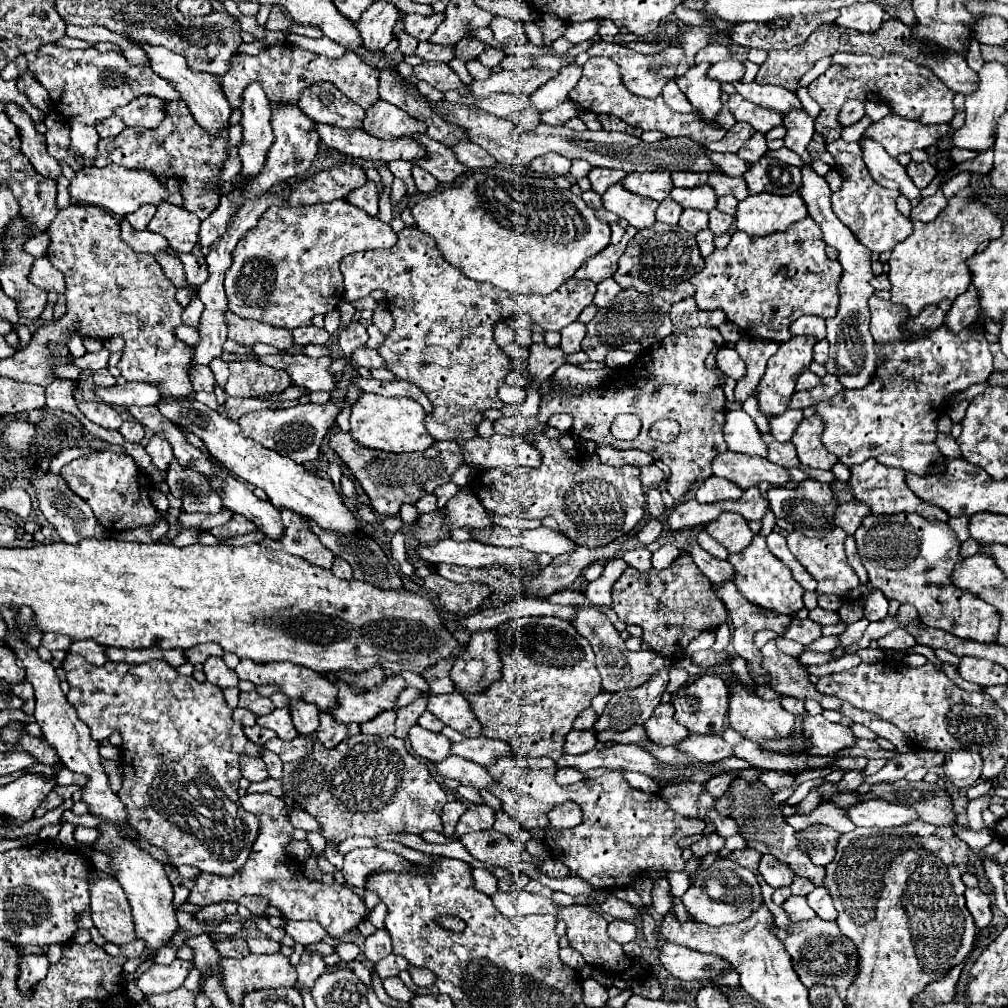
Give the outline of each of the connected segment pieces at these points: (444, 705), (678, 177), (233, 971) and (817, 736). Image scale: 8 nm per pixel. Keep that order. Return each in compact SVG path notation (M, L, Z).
M447 693L447 695L431 695L427 699L427 709L439 717L445 725L453 727L455 731L465 733L467 737L479 737L481 725L477 723L469 701L463 695Z
M673 171L671 179L673 179L673 185L689 187L689 189L707 183L707 175L705 173L693 173L693 171Z
M251 953L243 959L223 959L221 971L225 991L235 1005L241 1005L241 999L247 991L293 987L297 979L295 967L281 953L273 955Z
M823 715L805 717L803 721L803 735L809 743L809 755L835 755L835 751L851 747L855 737L849 727L839 723L829 723Z

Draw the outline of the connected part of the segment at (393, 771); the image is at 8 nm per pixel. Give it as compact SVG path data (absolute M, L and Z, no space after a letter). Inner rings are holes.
M359 733L333 749L325 749L315 741L309 757L283 765L281 781L287 795L319 821L321 835L327 839L325 857L337 871L343 863L343 857L335 849L337 843L347 837L377 837L389 833L443 833L443 805L455 799L429 773L427 765L405 749L405 741L395 735L381 739Z

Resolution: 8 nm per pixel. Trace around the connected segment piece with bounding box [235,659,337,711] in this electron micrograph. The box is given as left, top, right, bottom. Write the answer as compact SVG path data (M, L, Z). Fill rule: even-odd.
M241 659L239 665L235 667L235 673L239 679L251 681L255 685L277 685L277 687L281 687L281 691L285 695L289 695L293 699L303 697L305 701L317 705L321 711L327 711L327 709L337 705L337 689L333 687L333 683L323 679L321 675L313 673L307 667L301 667L301 665L293 665L293 663L253 663L249 659Z

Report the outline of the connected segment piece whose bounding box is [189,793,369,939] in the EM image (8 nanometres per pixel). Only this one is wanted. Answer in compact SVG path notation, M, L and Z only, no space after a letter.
M269 793L243 795L239 803L249 813L257 815L257 819L261 821L261 830L251 849L251 855L247 863L239 869L239 873L231 877L199 873L189 895L189 903L197 907L205 907L219 901L237 903L241 897L261 895L269 901L271 907L277 907L289 921L313 919L321 923L331 937L337 937L337 939L353 931L369 913L365 901L347 885L333 883L329 887L329 885L323 885L321 881L311 881L301 873L295 859L287 855L287 845L293 841L293 831L295 831L295 827L291 825L291 817L289 817L291 811L287 809L287 805L279 797L273 797Z

